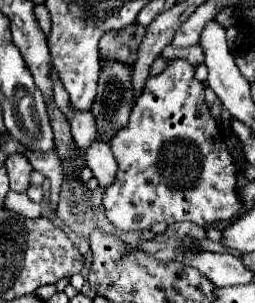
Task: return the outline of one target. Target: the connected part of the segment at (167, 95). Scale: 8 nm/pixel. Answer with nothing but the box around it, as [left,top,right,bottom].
[103,60,239,230]

